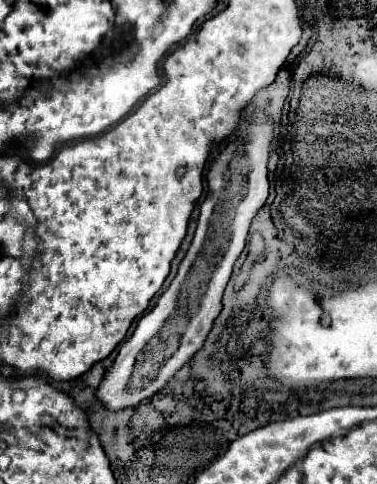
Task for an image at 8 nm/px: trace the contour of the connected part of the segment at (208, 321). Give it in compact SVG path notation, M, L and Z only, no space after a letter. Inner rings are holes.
M252 121L248 135L244 139L238 139L234 143L228 143L228 147L214 159L210 171L208 171L208 195L204 203L200 205L200 217L198 217L198 227L192 239L192 245L182 259L176 277L172 279L170 287L158 297L156 305L138 321L136 331L132 337L120 347L112 367L106 371L104 381L96 389L96 399L108 409L108 411L124 411L128 407L136 407L138 403L150 399L156 395L192 357L198 353L212 329L214 319L222 311L222 293L224 287L232 275L234 263L238 255L244 249L246 235L250 221L254 219L256 211L264 205L268 197L268 145L270 145L270 121ZM144 349L144 369L138 367L138 355Z

